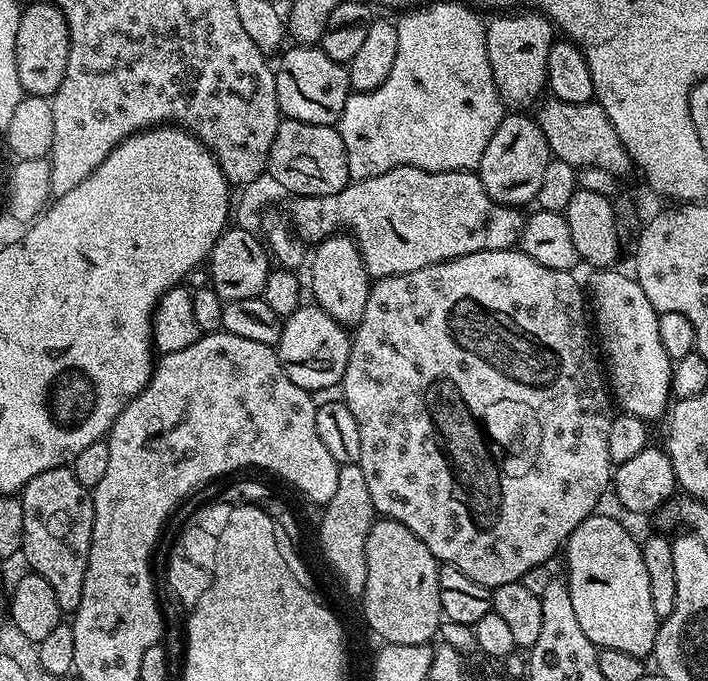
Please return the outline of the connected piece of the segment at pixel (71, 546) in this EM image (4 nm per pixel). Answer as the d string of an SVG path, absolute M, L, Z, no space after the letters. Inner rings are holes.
M71 467L51 468L26 482L19 497L24 515L24 547L22 557L54 590L61 613L75 613L82 602L82 582L90 558L90 542L94 526L94 506L89 488L74 478Z

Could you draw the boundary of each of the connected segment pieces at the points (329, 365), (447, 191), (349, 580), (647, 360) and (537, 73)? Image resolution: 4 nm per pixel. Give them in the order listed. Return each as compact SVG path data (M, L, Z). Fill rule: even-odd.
M315 304L301 305L298 311L283 321L281 363L287 377L303 389L314 391L341 383L344 379L346 362L349 361L350 348L351 337L347 329Z
M398 166L386 174L349 182L338 194L325 196L292 196L291 223L301 240L315 246L327 236L343 230L355 240L372 278L397 276L422 266L440 264L466 254L512 248L524 230L525 217L516 206L499 204L482 186L479 175L471 172L431 172L414 166Z
M359 464L340 465L338 490L334 490L334 498L323 505L322 512L324 517L320 520L320 548L329 566L336 571L341 586L350 595L363 597L366 586L366 538L378 513L370 498L370 486L366 486L366 474L362 474Z
M596 270L591 273L590 312L594 317L594 332L598 337L599 351L600 348L604 351L606 380L615 403L619 407L621 404L627 415L653 422L669 411L674 362L666 354L666 346L662 346L662 334L658 334L660 313L650 306L650 298L646 298L635 275L628 273L627 276L616 271Z
M508 10L503 14L496 14L496 16L491 21L490 19L487 21L486 27L484 29L484 33L486 34L486 54L490 58L490 70L492 71L492 77L494 78L494 82L496 83L496 89L500 91L500 99L503 101L505 105L511 106L513 104L513 109L516 110L524 110L527 104L535 105L537 101L541 99L540 91L543 93L545 91L548 75L546 74L546 58L550 58L550 46L552 45L554 39L554 25L551 20L548 19L547 16L542 15L539 10L523 10L524 12L520 12L521 10Z

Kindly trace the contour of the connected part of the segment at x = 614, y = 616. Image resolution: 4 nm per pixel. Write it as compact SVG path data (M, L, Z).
M593 514L568 535L562 549L568 567L570 606L597 649L622 650L641 658L653 655L658 617L650 602L650 577L642 562L641 541L635 540L612 516Z

